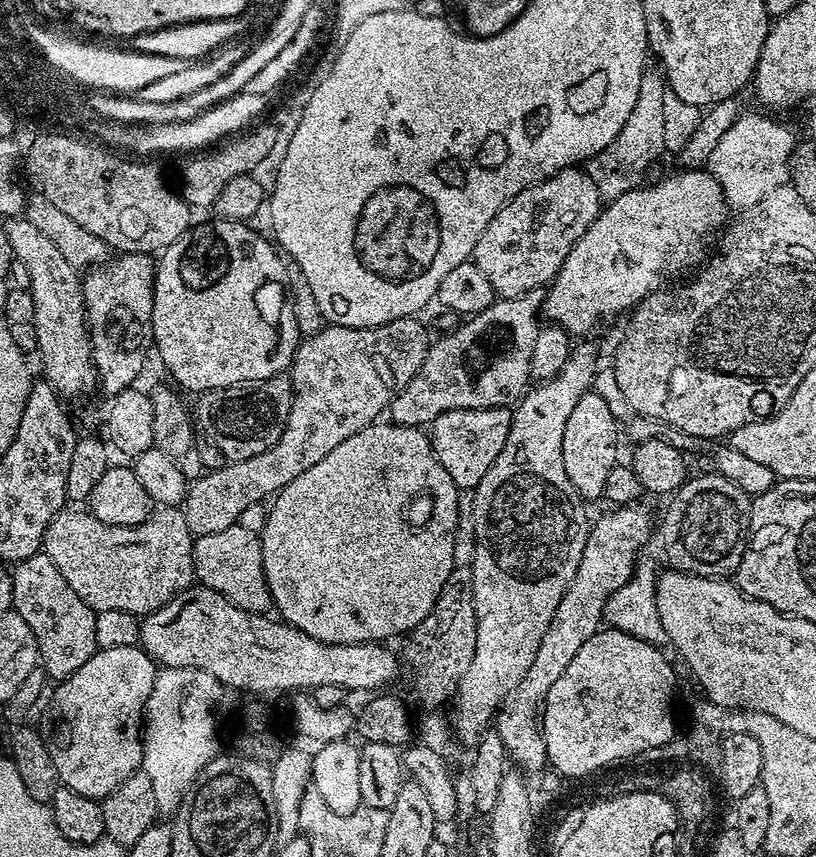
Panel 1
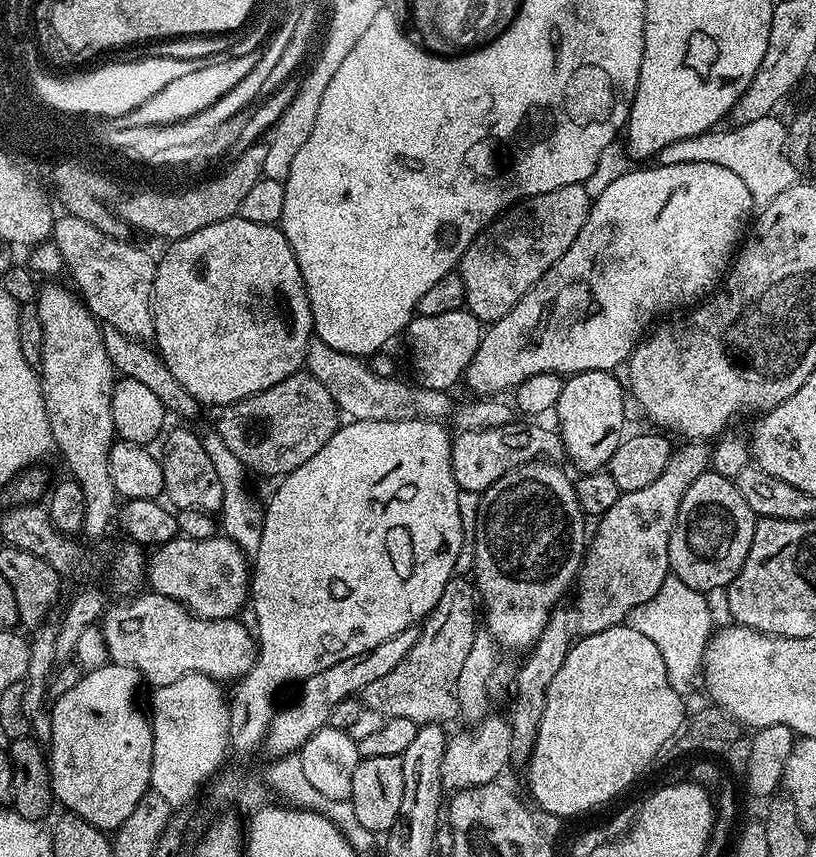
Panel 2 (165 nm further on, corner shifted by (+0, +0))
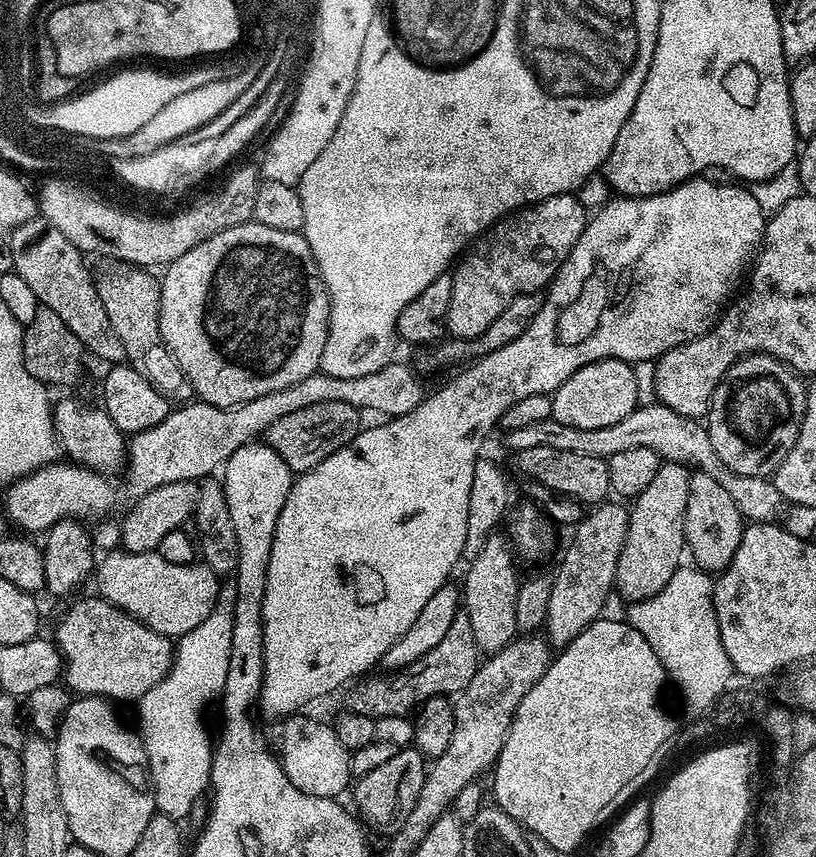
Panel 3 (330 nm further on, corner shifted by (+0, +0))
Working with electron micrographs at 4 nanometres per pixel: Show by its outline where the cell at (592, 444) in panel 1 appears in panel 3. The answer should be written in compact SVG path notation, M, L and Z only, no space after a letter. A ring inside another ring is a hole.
M599 360L582 366L552 396L552 419L582 430L598 430L622 422L637 407L633 365L627 360Z

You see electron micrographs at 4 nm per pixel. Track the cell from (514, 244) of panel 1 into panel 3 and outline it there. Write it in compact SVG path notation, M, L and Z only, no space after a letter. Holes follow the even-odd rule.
M572 194L551 196L525 207L515 218L504 218L493 224L463 253L451 273L446 328L453 332L453 337L472 340L481 336L514 298L547 289L590 219L590 212L576 198Z

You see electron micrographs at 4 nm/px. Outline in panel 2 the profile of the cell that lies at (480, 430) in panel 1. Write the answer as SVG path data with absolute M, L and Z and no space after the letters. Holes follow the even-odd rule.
M513 422L508 425L494 426L493 429L464 430L452 442L452 469L454 482L462 491L482 494L502 474L514 470L531 460L560 462L565 459L564 443L555 427L543 428L540 422Z

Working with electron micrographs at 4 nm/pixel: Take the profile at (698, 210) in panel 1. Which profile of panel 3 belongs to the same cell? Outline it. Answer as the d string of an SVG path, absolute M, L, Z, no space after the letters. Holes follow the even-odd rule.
M708 178L685 180L667 192L659 192L657 196L612 198L616 200L610 201L597 216L595 213L589 219L578 242L564 258L564 264L548 285L541 309L534 314L533 320L522 334L500 349L486 353L475 362L469 363L469 368L465 372L458 373L433 396L425 395L420 405L410 414L385 419L380 422L384 424L376 424L373 428L365 427L357 432L345 448L339 448L334 454L327 456L321 464L303 473L293 483L286 498L286 506L282 506L278 526L274 530L274 546L270 550L270 566L266 574L266 598L262 598L264 681L260 687L258 712L279 721L307 709L304 707L311 700L316 700L319 696L328 696L335 688L343 689L349 682L371 673L371 668L383 661L386 650L390 650L390 646L394 646L394 642L398 642L398 638L402 638L402 634L406 634L406 630L414 626L414 618L422 614L422 606L426 606L426 602L430 602L430 598L434 598L434 594L438 594L438 590L449 583L448 575L451 574L452 567L458 562L461 563L463 546L467 542L467 506L475 462L482 456L480 447L483 446L484 439L491 434L492 427L495 429L499 425L502 414L506 414L506 410L514 406L514 402L522 402L522 398L534 394L546 396L555 393L557 388L561 388L574 373L582 370L582 366L587 364L599 360L655 362L679 344L688 344L712 331L725 307L724 299L731 294L732 287L740 280L740 275L743 272L745 275L746 269L753 263L761 247L766 227L766 212L764 216L754 193L747 192L744 188L735 188L732 184L711 184L704 179Z

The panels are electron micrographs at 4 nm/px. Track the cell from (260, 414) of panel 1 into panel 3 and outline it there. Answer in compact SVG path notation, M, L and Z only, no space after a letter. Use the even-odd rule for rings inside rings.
M318 402L314 406L306 406L302 410L294 410L284 418L278 418L269 425L266 431L266 443L286 462L293 474L309 472L314 466L321 464L330 454L350 444L356 433L361 431L361 413L346 402Z

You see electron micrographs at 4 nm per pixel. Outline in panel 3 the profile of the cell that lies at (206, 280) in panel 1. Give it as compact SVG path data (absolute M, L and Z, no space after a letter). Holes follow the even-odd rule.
M255 222L239 224L238 226L230 226L226 230L222 230L218 234L214 234L210 238L206 238L206 242L198 242L198 246L194 246L194 250L186 250L186 254L182 254L182 258L178 258L174 263L167 265L163 269L164 280L159 281L160 286L160 338L165 349L169 348L171 359L175 360L177 368L181 368L185 378L188 379L191 391L197 392L199 399L205 404L212 404L215 408L236 408L240 404L246 402L254 402L254 398L262 398L262 394L274 394L274 390L286 390L286 386L294 386L294 382L302 382L302 378L310 378L310 374L318 371L320 359L322 358L322 350L326 350L326 334L328 333L328 315L330 314L330 306L328 305L328 292L324 288L324 280L320 277L320 272L316 268L316 260L312 256L310 246L304 241L300 232L287 232L286 230L270 230L270 226L262 226Z

